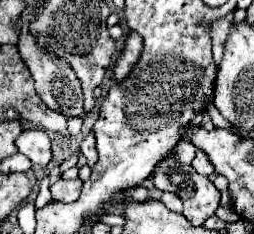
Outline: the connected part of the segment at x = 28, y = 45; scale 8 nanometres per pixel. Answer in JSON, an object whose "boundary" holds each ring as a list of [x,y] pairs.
{"boundary":[[[23,29],[19,33],[19,53],[23,57],[23,61],[27,63],[33,79],[35,79],[35,91],[37,95],[43,99],[45,105],[49,105],[53,111],[59,111],[63,113],[65,117],[85,117],[85,109],[83,109],[83,93],[81,93],[81,83],[79,79],[75,77],[71,65],[63,59],[57,59],[57,57],[51,57],[47,55],[37,43],[35,39],[27,33],[27,29]]]}

